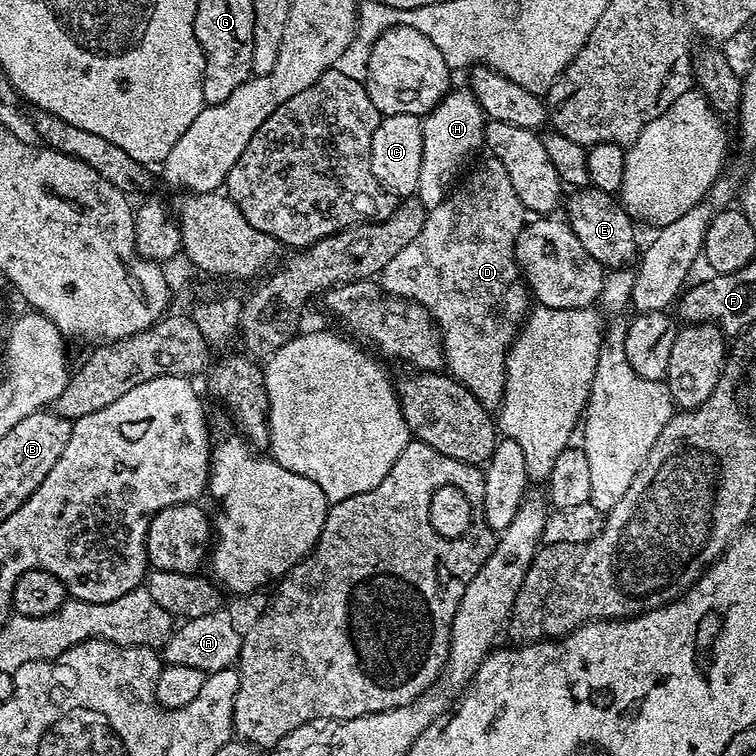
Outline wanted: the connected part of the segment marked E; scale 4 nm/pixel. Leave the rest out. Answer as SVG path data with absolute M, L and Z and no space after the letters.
M587 186L583 187L579 190L573 191L571 193L573 196L566 200L566 208L568 204L568 213L566 213L566 219L569 224L571 224L572 229L574 230L574 234L578 234L578 242L582 242L582 246L585 250L588 251L595 259L599 262L600 265L605 268L605 270L611 270L613 268L626 268L629 267L637 259L638 256L638 247L636 248L636 228L637 225L634 223L634 220L629 216L625 206L620 203L619 199L611 192L603 192L602 190L598 190L597 188Z

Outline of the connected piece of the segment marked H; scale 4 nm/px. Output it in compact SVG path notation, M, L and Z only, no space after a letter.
M464 87L457 92L456 89L449 90L435 110L423 117L422 123L422 170L418 173L415 199L431 210L437 208L457 187L458 181L473 163L471 160L475 158L476 151L484 148L486 117L482 106L476 101L476 95Z

